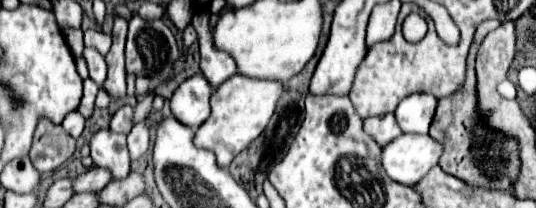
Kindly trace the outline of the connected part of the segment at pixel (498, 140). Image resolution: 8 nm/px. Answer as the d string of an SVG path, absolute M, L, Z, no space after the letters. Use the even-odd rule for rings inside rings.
M486 20L478 26L474 34L474 42L470 46L468 54L468 72L466 72L466 84L452 96L442 98L440 106L436 108L436 118L430 126L430 136L438 142L444 144L444 154L440 158L440 168L466 184L474 188L484 188L484 190L502 190L502 192L512 192L514 184L520 176L520 148L518 142L510 136L504 136L502 132L496 132L488 124L482 122L480 110L478 110L478 96L476 96L476 68L474 68L474 58L478 52L480 42L484 36L498 28L498 20Z

